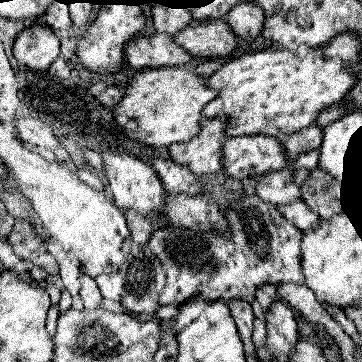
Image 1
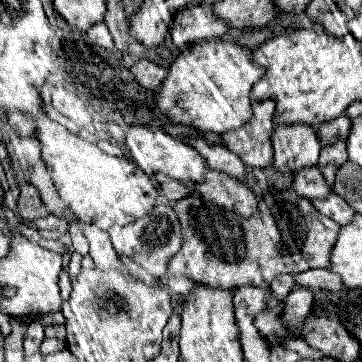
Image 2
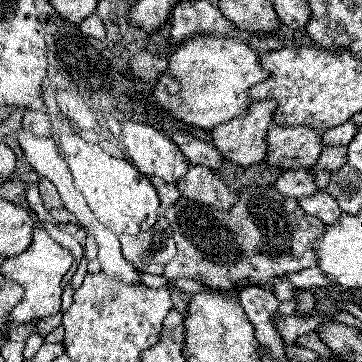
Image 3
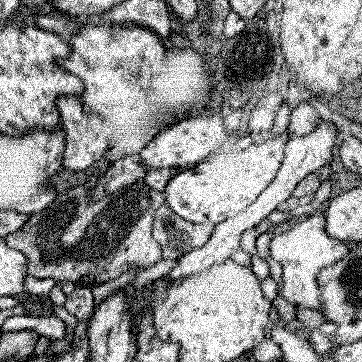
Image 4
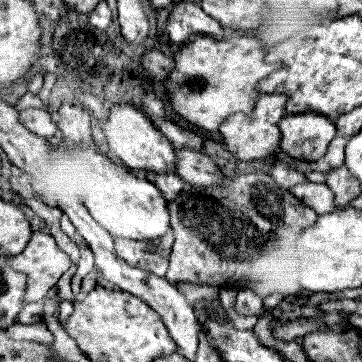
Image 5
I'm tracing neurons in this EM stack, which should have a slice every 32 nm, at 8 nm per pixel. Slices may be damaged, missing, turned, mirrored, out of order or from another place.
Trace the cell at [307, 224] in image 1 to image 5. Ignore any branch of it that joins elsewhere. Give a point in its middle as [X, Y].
[321, 198]

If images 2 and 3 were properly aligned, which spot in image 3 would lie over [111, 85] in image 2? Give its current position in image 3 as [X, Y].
[109, 80]

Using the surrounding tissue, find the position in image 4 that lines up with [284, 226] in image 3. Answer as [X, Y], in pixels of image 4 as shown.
[38, 238]

